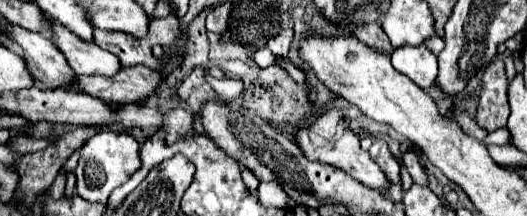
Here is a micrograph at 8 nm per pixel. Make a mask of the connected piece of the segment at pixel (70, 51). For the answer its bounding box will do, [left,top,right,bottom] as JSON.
[48,17,120,75]

